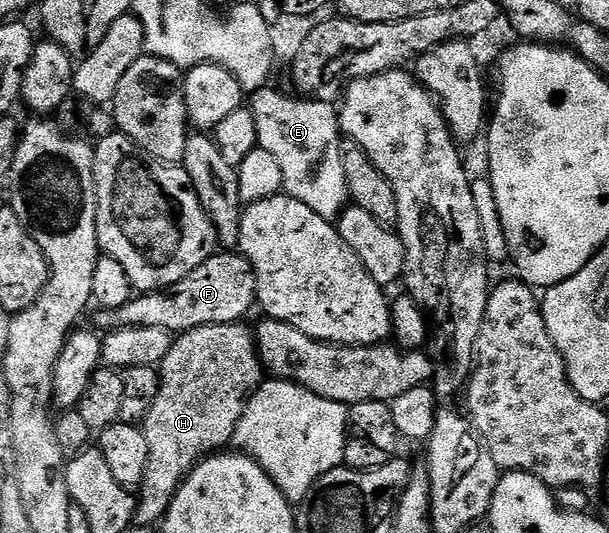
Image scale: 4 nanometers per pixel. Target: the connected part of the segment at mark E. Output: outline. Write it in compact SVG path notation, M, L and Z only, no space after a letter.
M266 86L250 95L249 107L257 122L259 147L267 150L276 158L283 173L283 190L286 195L297 198L317 214L329 221L338 219L348 205L347 183L343 164L343 142L339 131L339 113L333 102L323 103L320 100L308 100L283 93Z

